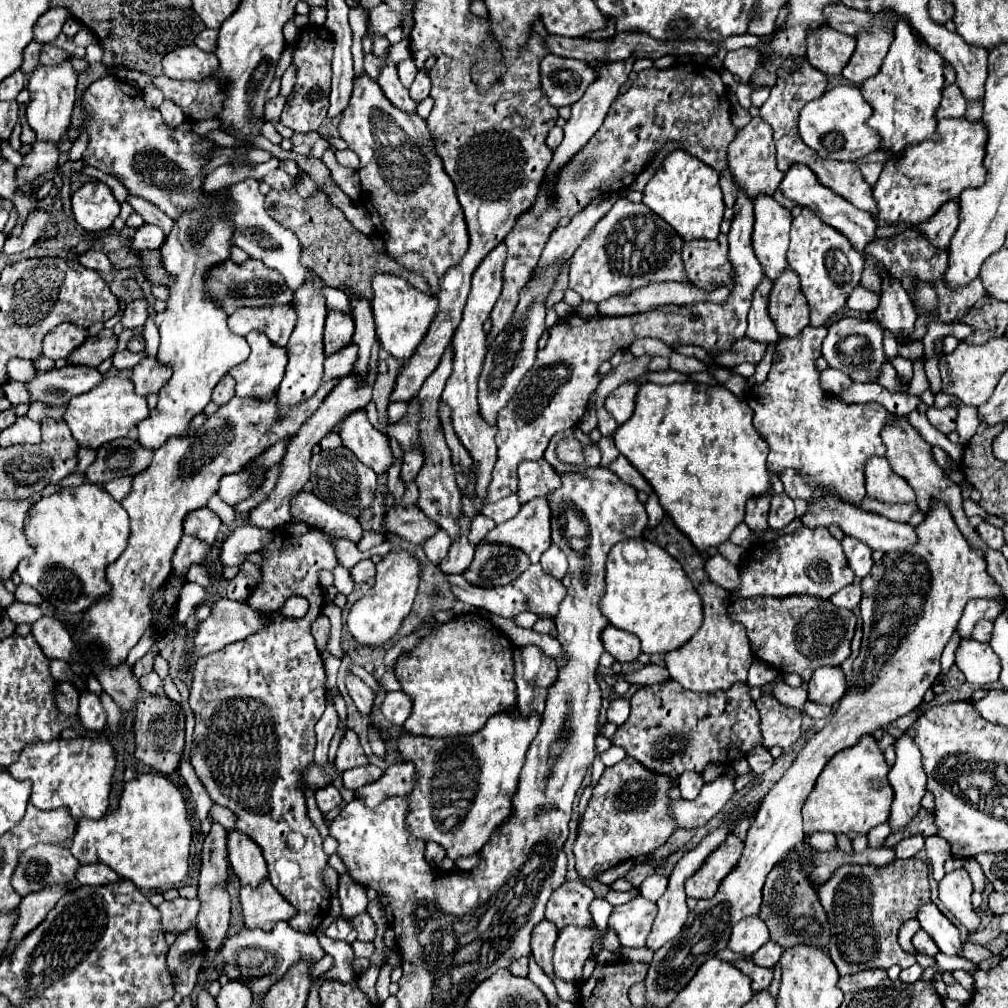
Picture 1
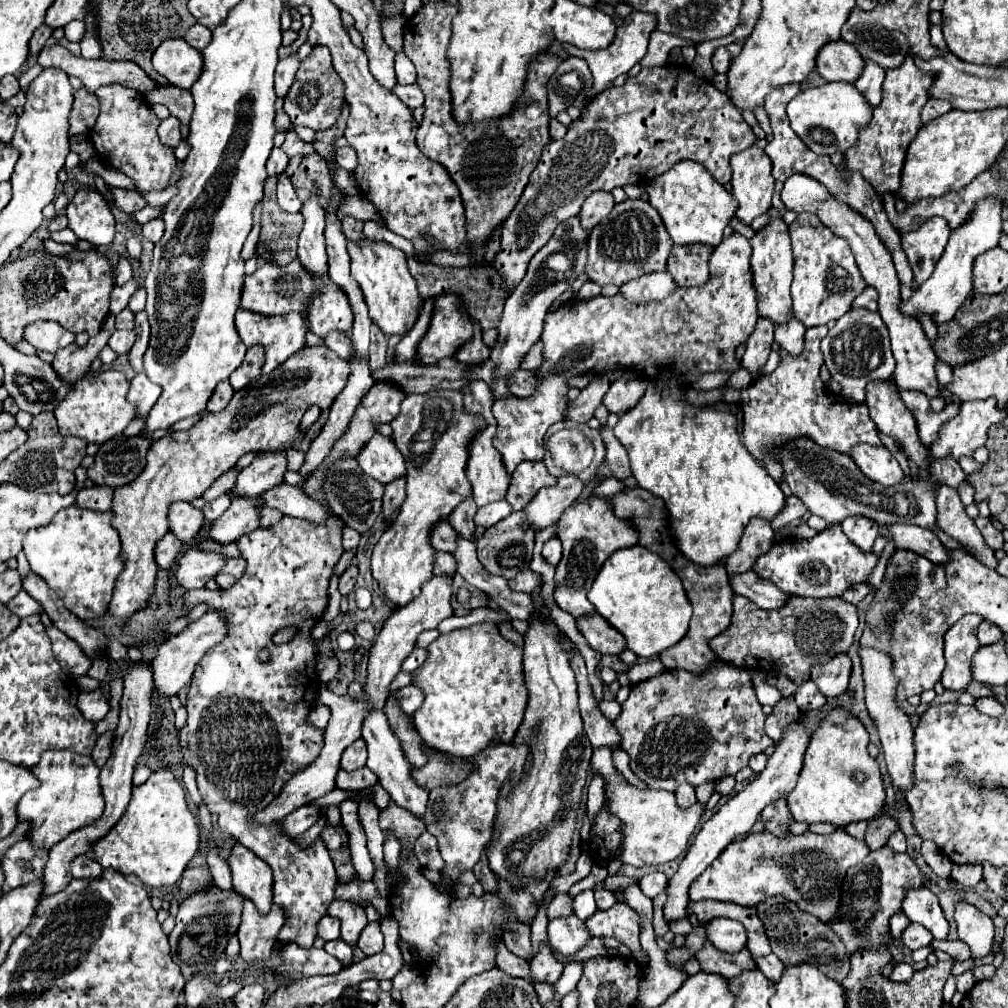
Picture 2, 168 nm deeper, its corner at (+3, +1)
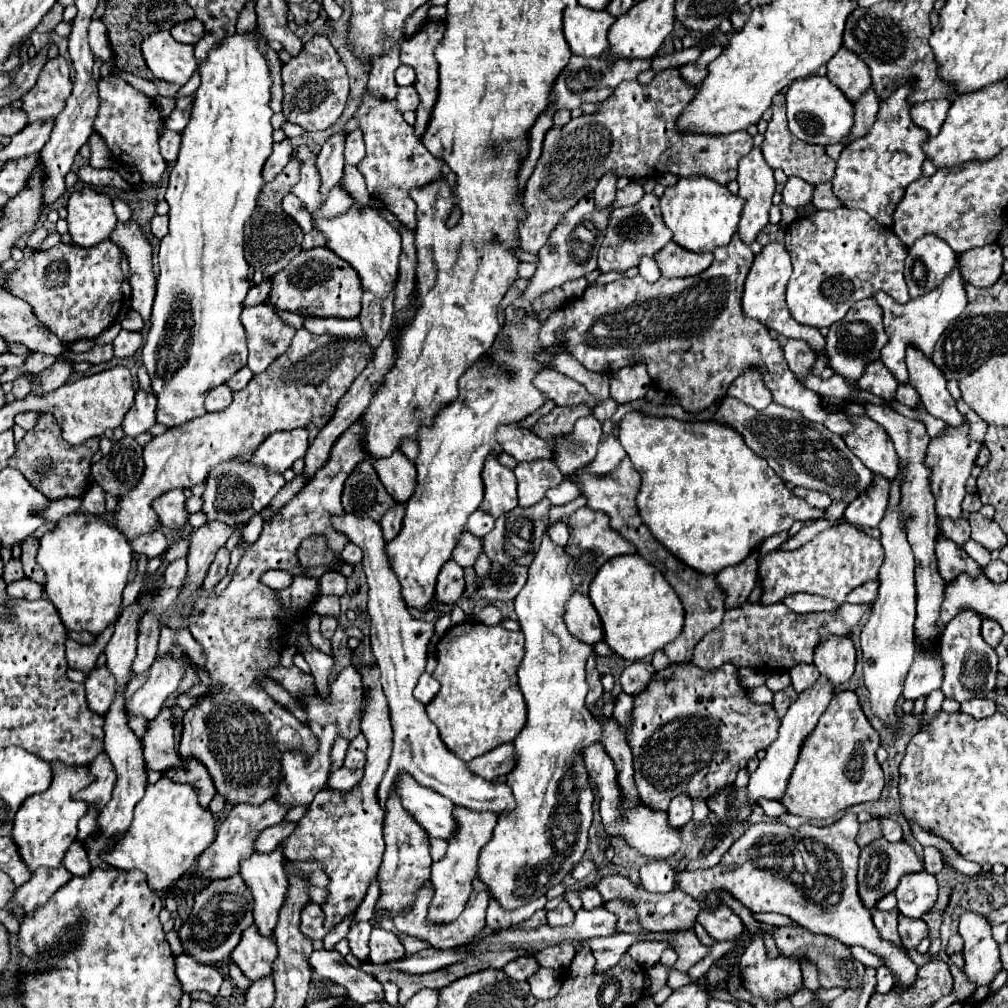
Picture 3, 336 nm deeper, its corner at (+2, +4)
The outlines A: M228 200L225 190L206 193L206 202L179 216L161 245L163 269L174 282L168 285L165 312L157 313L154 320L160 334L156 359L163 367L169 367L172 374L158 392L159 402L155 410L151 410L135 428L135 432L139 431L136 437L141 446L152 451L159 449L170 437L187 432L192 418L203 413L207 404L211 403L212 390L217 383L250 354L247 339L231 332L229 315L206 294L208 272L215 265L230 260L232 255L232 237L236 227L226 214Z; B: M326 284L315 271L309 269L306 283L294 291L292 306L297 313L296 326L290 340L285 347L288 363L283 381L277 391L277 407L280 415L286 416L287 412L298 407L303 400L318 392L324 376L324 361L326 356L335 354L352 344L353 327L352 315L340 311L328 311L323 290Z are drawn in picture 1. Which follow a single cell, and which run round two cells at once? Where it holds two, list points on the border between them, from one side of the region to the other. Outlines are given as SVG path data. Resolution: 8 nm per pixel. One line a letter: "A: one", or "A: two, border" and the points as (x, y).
A: one
B: two, border (328, 311), (325, 317), (322, 337), (323, 352), (326, 355)

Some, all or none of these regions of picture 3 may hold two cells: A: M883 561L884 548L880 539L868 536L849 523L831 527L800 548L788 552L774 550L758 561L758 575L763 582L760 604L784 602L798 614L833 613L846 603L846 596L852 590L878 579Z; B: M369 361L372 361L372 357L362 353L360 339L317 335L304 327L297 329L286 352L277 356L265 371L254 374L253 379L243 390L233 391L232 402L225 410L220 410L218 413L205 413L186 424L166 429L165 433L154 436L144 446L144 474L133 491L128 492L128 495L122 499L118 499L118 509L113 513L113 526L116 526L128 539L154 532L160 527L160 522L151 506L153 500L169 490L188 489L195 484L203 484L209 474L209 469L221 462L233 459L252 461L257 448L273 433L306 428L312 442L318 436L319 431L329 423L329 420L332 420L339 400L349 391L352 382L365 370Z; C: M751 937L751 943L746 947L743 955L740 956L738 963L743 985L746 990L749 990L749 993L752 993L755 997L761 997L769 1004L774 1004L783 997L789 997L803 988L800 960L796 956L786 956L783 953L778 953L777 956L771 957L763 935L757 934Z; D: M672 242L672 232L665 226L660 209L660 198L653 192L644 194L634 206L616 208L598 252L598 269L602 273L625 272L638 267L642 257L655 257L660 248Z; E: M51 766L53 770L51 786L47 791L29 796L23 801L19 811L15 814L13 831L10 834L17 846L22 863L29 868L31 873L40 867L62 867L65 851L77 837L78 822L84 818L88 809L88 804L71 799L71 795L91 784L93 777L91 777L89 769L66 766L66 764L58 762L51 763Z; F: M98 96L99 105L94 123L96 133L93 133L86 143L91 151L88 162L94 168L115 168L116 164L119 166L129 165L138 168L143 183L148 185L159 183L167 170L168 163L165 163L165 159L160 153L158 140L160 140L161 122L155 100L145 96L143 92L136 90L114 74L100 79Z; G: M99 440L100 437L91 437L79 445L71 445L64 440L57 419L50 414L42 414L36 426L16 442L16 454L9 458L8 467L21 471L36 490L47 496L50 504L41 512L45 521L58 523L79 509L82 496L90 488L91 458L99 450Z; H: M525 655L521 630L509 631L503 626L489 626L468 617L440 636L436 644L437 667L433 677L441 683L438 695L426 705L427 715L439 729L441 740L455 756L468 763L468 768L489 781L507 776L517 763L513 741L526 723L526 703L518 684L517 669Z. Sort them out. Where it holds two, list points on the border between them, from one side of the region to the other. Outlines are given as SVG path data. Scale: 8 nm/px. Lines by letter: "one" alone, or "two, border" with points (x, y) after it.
A: two, border (784, 601), (783, 599), (790, 593), (805, 592), (835, 599), (841, 603)
B: one
C: one
D: one
E: one
F: two, border (95, 133), (100, 136), (108, 147), (115, 164)
G: two, border (80, 498), (66, 496), (50, 501)
H: two, border (512, 742), (498, 745), (467, 762)

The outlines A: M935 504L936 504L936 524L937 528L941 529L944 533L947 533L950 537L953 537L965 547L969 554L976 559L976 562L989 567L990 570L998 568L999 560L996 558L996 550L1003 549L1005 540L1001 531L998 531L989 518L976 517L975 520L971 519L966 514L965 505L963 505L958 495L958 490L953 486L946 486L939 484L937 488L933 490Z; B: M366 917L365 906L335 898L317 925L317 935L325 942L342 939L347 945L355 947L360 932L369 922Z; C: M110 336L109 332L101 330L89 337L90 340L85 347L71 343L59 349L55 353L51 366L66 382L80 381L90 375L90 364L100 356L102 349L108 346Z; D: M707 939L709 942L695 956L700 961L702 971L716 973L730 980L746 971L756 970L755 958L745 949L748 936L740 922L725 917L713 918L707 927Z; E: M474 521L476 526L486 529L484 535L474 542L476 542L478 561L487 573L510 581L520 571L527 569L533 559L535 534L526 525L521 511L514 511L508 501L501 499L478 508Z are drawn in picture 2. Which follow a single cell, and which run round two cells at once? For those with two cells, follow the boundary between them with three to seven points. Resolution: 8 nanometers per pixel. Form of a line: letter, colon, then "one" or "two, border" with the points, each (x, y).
A: two, border (974, 520), (973, 522), (983, 540), (994, 552)
B: two, border (326, 914), (334, 916), (339, 921), (341, 938)
C: one
D: two, border (709, 942), (730, 954), (744, 949)
E: two, border (512, 509), (506, 516), (486, 529)

